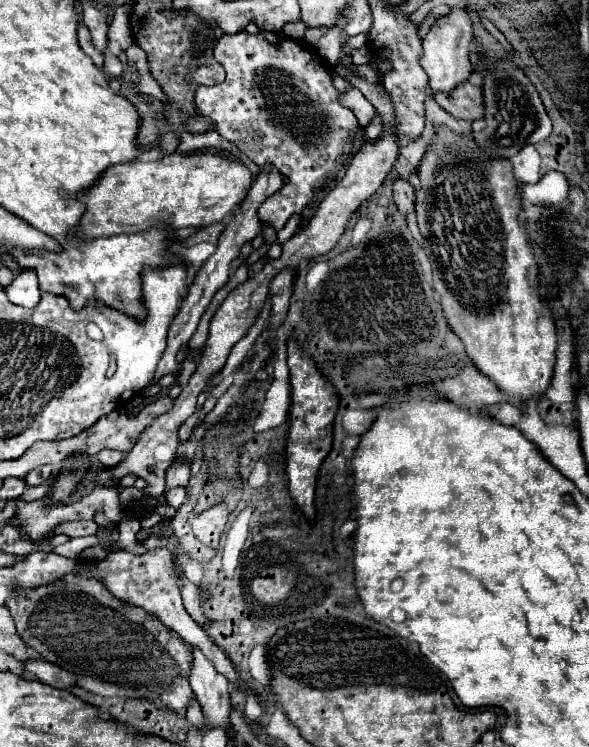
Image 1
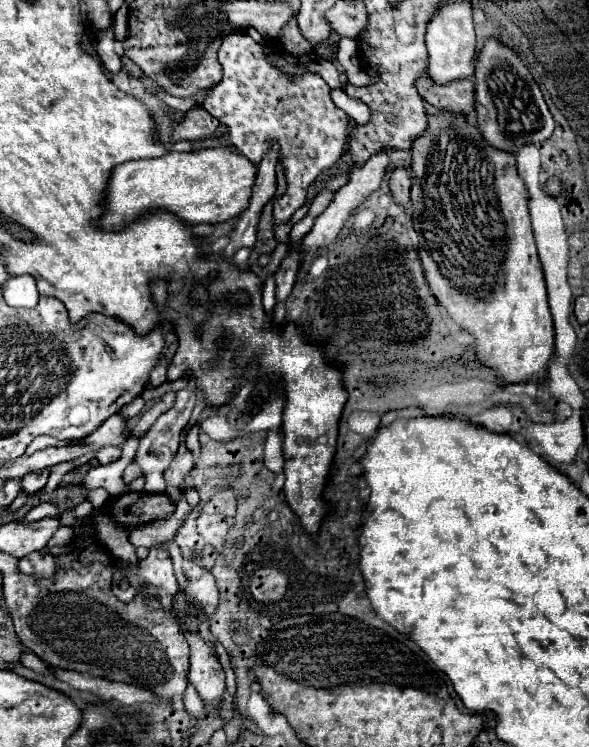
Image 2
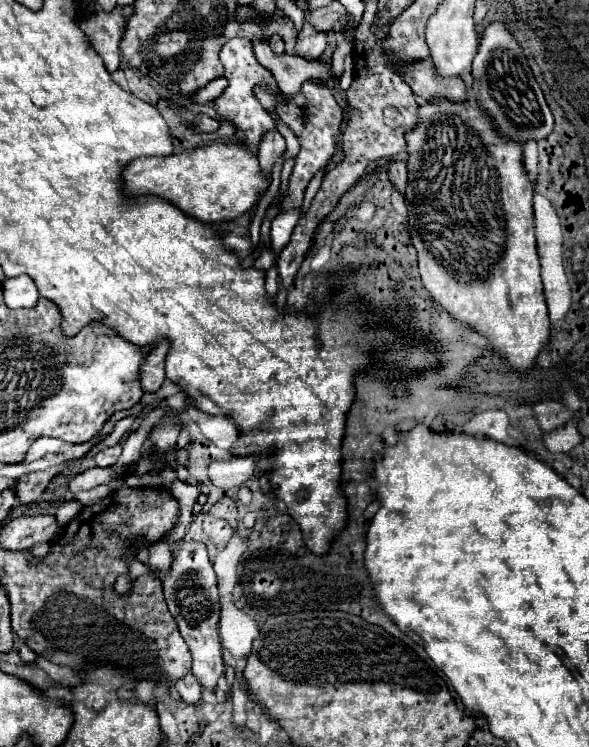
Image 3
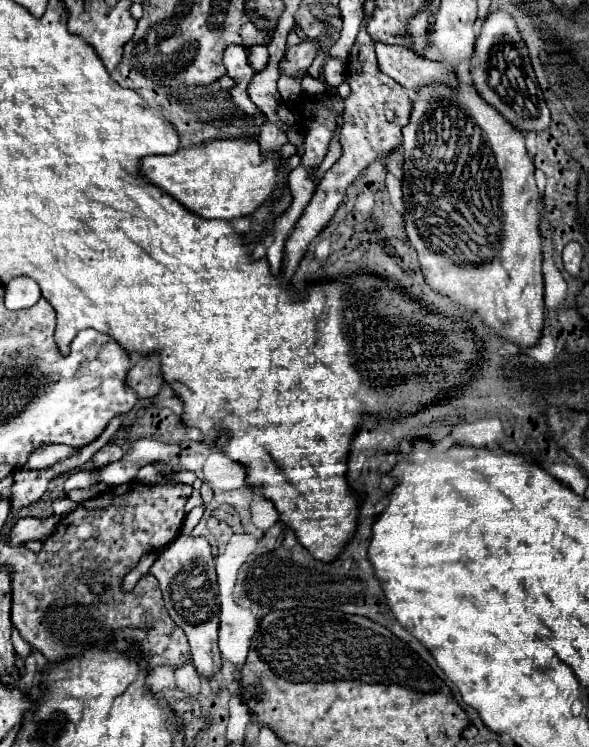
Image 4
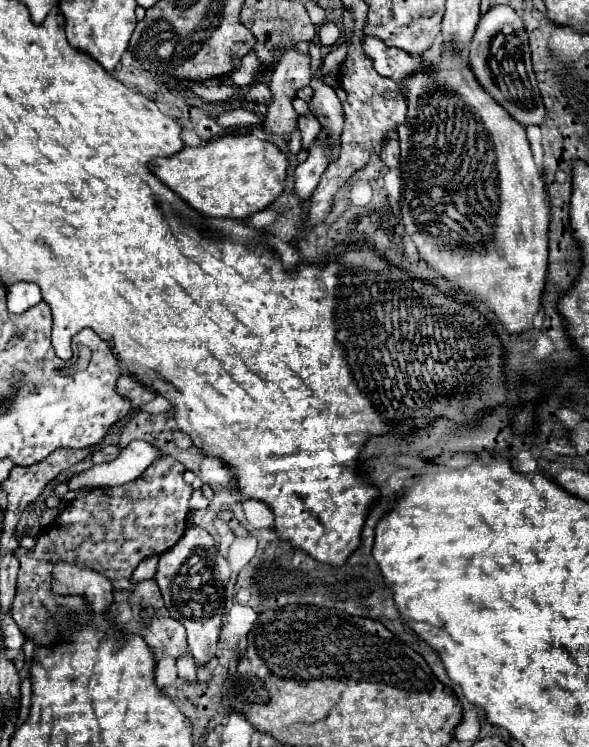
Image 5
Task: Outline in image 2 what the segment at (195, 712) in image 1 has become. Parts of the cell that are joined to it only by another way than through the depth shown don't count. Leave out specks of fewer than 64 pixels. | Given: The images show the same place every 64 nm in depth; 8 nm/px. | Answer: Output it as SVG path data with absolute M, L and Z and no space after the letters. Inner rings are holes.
M188 684L188 688L186 688L184 706L186 706L186 712L188 712L192 718L200 718L200 716L204 716L204 712L206 712L200 696L196 696L196 690L192 690L190 684Z

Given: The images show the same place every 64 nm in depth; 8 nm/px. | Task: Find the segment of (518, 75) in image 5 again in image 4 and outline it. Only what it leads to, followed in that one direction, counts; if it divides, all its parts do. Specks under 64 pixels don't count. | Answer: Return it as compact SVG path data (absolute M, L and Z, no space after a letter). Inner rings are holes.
M492 12L484 20L480 38L476 40L474 58L470 62L470 72L480 98L496 108L504 116L504 120L512 124L518 132L540 134L550 128L550 110L530 66L526 44L520 38L516 22L508 12Z

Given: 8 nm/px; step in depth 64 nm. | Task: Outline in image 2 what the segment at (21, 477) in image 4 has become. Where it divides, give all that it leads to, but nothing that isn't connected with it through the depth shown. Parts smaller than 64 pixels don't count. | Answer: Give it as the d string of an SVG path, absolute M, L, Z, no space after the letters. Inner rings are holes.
M42 470L42 472L32 472L32 474L24 476L22 478L22 490L28 492L28 494L38 492L40 488L44 488L44 484L48 480L48 474L50 474L50 470Z

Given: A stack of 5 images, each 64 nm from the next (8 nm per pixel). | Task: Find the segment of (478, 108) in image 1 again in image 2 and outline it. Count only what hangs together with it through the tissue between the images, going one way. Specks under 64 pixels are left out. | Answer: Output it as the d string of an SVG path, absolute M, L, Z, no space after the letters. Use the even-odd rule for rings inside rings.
M424 74L424 80L420 80L420 96L424 96L426 102L440 110L474 116L476 112L476 100L474 100L474 82L470 80L456 80L456 84L446 86L434 86L432 80Z

